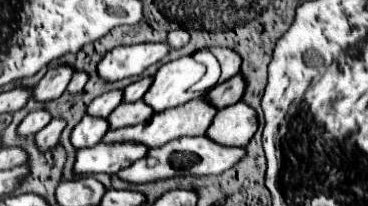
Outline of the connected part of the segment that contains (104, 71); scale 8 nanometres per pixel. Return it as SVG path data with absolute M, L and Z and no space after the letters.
M167 42L155 44L135 44L135 46L119 46L105 54L99 62L99 76L103 80L123 80L129 76L137 76L149 66L157 64L171 52Z

